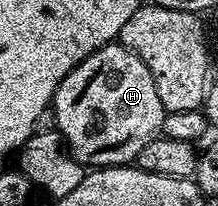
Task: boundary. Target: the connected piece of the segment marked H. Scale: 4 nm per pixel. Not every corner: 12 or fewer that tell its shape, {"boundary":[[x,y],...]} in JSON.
{"boundary":[[120,42],[68,72],[51,107],[89,170],[132,165],[166,114]]}

